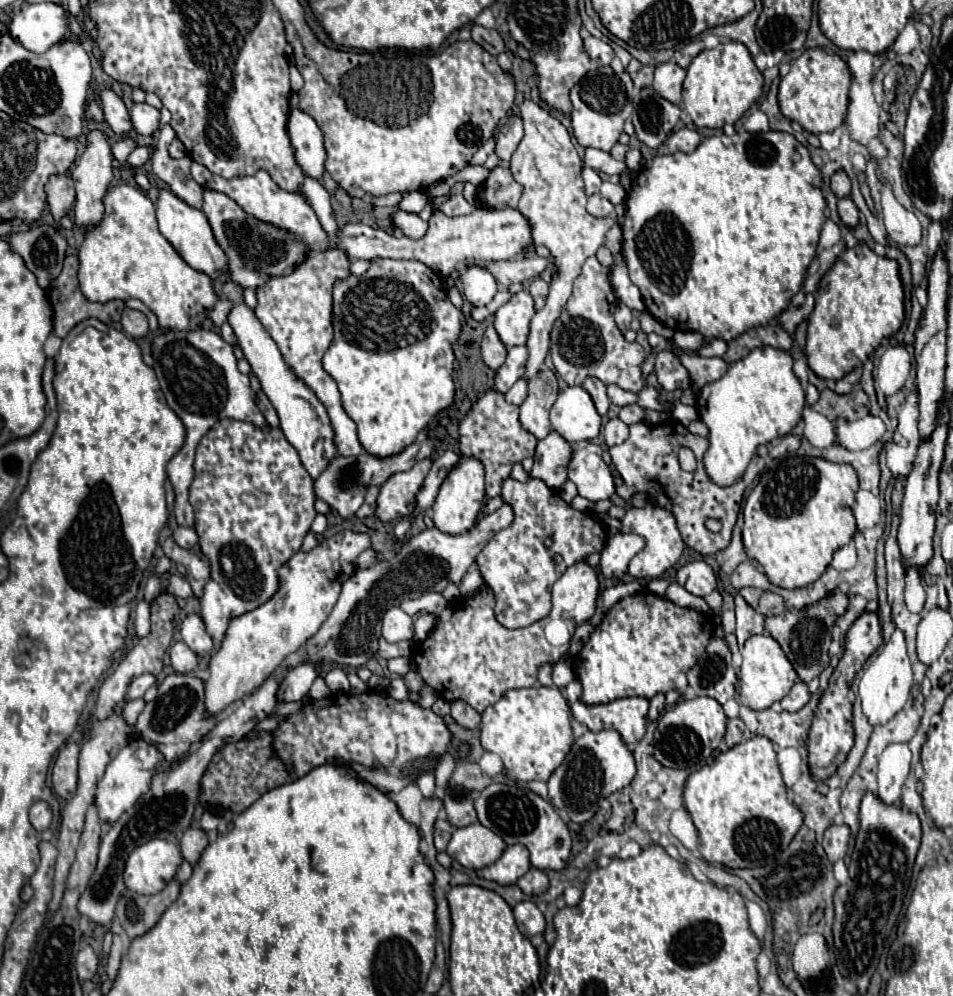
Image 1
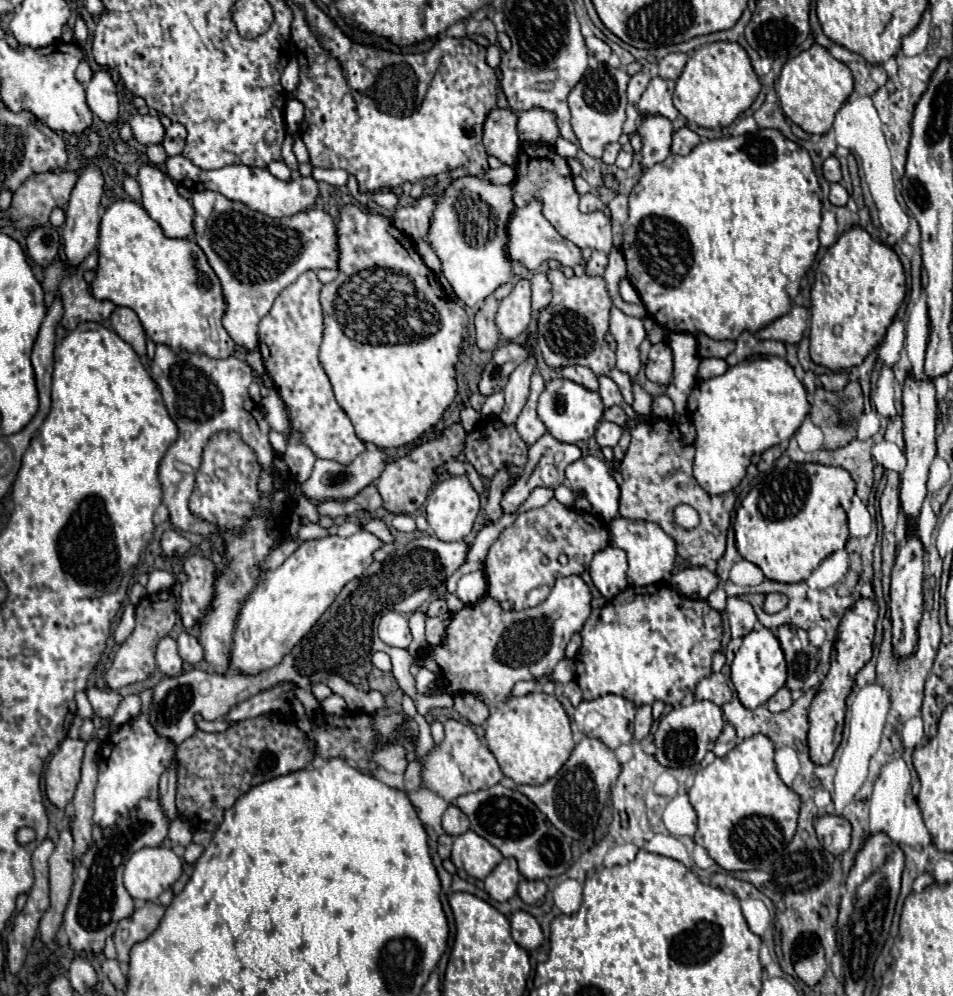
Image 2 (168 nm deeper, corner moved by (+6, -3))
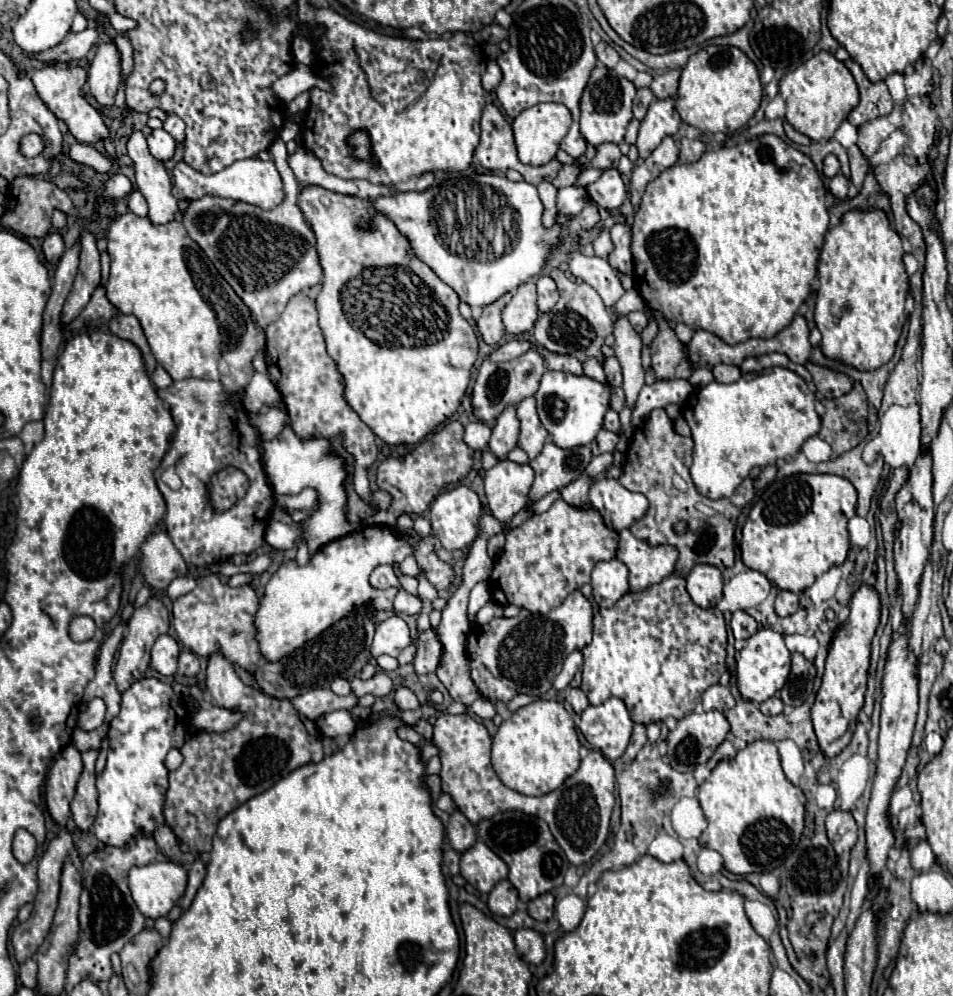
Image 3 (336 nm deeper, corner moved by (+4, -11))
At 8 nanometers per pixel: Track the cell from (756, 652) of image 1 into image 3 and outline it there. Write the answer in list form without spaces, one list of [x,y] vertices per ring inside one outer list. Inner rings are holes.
[[[760,628],[754,636],[748,638],[748,644],[736,654],[736,680],[740,694],[752,702],[764,702],[770,696],[774,696],[784,686],[790,674],[790,658],[792,654],[784,644],[784,636],[770,628]]]

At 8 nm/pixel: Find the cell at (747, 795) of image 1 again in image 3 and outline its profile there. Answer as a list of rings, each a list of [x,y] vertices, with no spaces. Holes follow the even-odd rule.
[[[756,740],[740,750],[736,758],[722,760],[722,764],[712,770],[710,778],[700,784],[698,800],[708,820],[708,828],[702,832],[700,844],[720,852],[724,858],[724,868],[732,874],[772,872],[790,856],[790,852],[794,852],[804,830],[806,796],[784,776],[780,754],[770,740]]]

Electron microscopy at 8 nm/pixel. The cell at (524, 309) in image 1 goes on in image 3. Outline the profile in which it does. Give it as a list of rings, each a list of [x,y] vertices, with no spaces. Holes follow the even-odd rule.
[[[526,282],[526,284],[518,286],[510,304],[504,308],[502,320],[504,320],[506,332],[512,334],[512,336],[518,336],[518,334],[524,334],[524,332],[532,330],[536,318],[538,318],[536,284]]]

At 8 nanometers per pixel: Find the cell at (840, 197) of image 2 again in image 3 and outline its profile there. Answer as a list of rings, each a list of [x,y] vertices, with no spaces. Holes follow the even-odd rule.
[[[842,172],[836,174],[834,178],[830,178],[830,184],[828,184],[830,192],[832,192],[838,200],[844,200],[844,198],[846,198],[846,194],[848,194],[848,186],[850,186],[850,182],[848,182],[848,178],[846,178]]]

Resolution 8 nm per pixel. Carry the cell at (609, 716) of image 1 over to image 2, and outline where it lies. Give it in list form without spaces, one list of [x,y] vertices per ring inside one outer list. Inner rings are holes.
[[[606,694],[598,700],[580,702],[576,706],[576,712],[574,712],[574,722],[576,722],[580,732],[584,732],[590,738],[600,738],[608,748],[616,750],[618,746],[632,742],[632,738],[634,738],[634,728],[632,728],[634,714],[636,714],[636,706],[630,700],[616,696],[616,694]]]

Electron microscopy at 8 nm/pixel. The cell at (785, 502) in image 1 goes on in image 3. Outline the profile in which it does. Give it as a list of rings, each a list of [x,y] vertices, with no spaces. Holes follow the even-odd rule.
[[[794,474],[774,480],[752,506],[742,530],[742,560],[748,568],[766,572],[782,590],[804,592],[818,576],[846,560],[850,538],[846,516],[840,508],[842,488],[850,486],[842,476]]]

